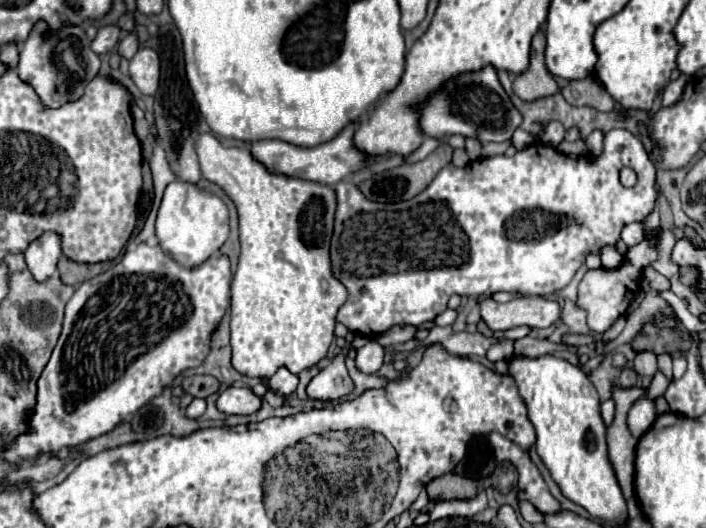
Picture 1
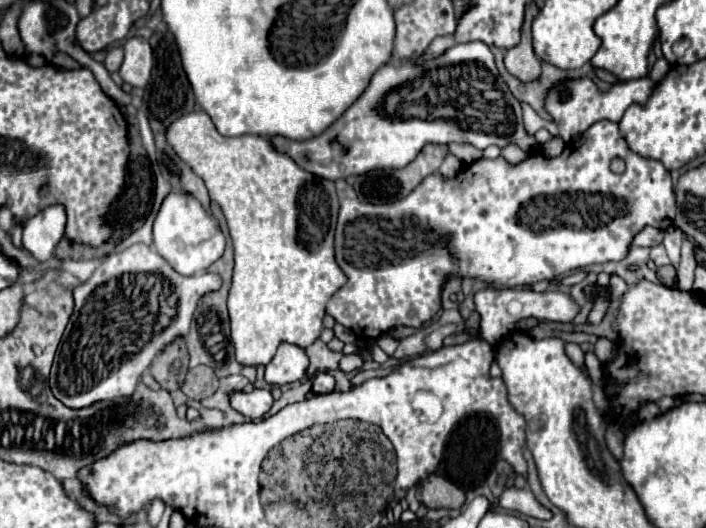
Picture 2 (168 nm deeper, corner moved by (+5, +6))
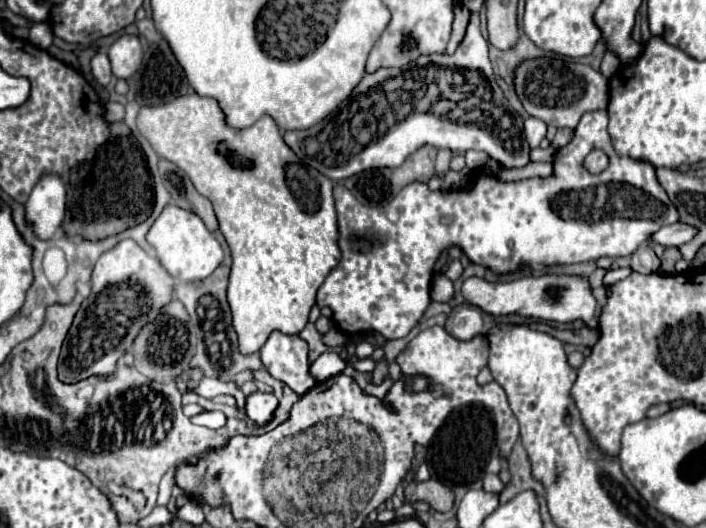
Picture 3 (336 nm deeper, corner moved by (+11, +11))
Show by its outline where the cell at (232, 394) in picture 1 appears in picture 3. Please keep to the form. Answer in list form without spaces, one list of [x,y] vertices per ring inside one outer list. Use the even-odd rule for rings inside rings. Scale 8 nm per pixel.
[[[256,391],[246,397],[246,415],[258,425],[266,425],[272,419],[276,407],[278,407],[278,399],[272,393]]]

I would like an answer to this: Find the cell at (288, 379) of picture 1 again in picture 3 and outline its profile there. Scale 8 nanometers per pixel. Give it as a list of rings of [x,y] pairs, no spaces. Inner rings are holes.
[[[274,331],[260,349],[260,359],[274,379],[284,381],[298,395],[304,395],[316,385],[308,373],[308,345],[298,335]]]

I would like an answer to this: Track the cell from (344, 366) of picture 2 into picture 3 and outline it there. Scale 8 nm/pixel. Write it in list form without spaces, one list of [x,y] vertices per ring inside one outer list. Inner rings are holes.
[[[328,351],[322,353],[312,365],[310,365],[310,373],[316,381],[326,381],[338,373],[342,373],[346,367],[346,361],[336,353],[336,351]]]

